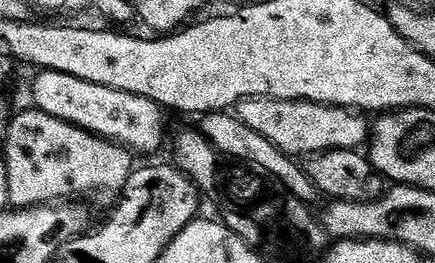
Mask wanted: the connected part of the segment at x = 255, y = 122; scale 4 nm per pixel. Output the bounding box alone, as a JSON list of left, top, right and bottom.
[234,98,370,158]

